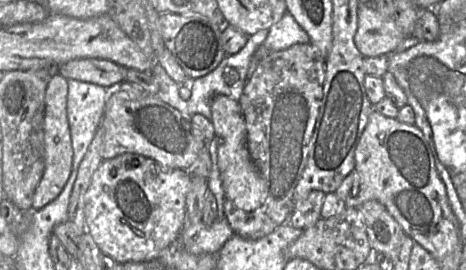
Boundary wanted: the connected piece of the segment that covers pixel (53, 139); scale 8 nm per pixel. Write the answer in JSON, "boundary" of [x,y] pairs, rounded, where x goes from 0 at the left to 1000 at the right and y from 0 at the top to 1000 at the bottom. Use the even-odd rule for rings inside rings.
{"boundary":[[[116,259],[97,344],[92,652],[75,704],[69,770],[86,774],[114,744],[139,689],[157,604],[157,552],[144,433],[146,293]]]}

